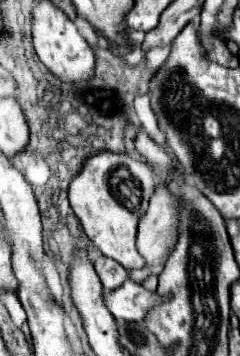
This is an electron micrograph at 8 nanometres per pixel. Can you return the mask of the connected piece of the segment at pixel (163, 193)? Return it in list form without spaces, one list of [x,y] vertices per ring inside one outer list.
[[[158,185],[154,195],[150,197],[150,205],[146,209],[146,213],[140,217],[138,223],[138,253],[144,257],[146,265],[142,269],[130,269],[128,277],[134,283],[144,283],[150,275],[158,275],[164,267],[164,261],[170,253],[172,247],[172,237],[176,237],[176,197],[168,197],[168,189],[164,189],[164,185]]]

